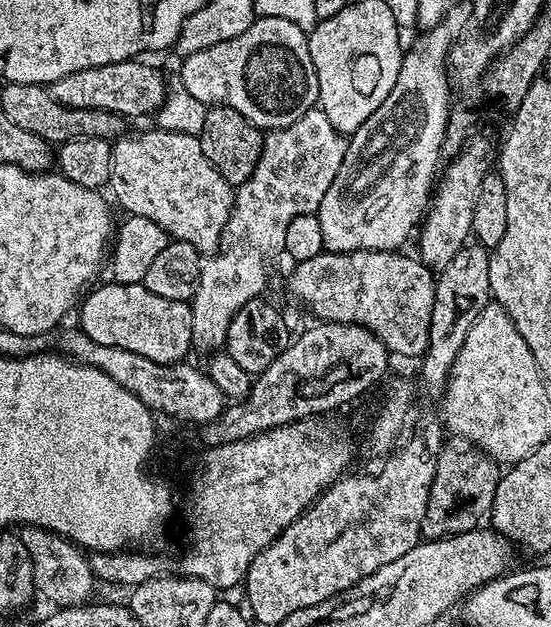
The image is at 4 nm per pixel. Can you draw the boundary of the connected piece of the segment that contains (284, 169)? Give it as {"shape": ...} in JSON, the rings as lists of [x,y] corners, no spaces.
{"shape":[[[313,108],[306,116],[299,118],[281,130],[269,130],[264,134],[262,156],[254,168],[254,172],[244,181],[234,194],[232,215],[224,226],[219,250],[207,255],[200,263],[200,279],[196,294],[190,303],[192,308],[192,345],[198,351],[216,352],[227,343],[228,329],[236,313],[250,300],[261,297],[268,282],[268,257],[277,250],[283,251],[286,240],[286,228],[294,216],[314,214],[319,211],[322,196],[326,196],[326,188],[334,184],[334,176],[338,176],[338,168],[342,168],[344,153],[348,150],[345,135],[339,134],[330,124],[323,110]]]}

